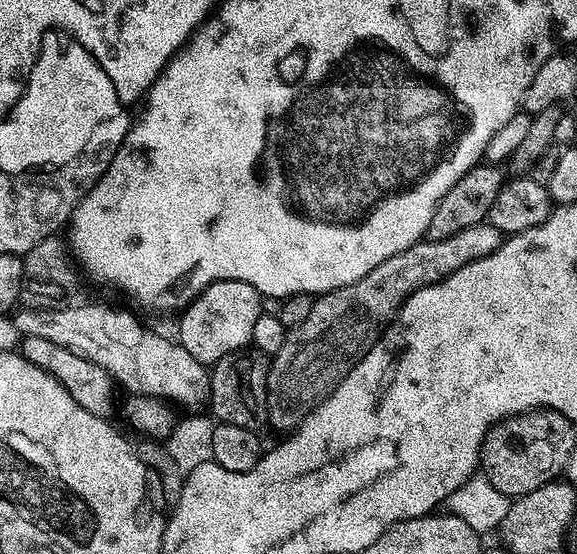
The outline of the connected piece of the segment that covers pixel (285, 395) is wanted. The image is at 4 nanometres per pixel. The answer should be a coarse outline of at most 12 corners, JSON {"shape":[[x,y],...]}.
{"shape":[[489,221],[424,237],[317,296],[270,359],[269,426],[293,432],[404,299],[488,257]]}

